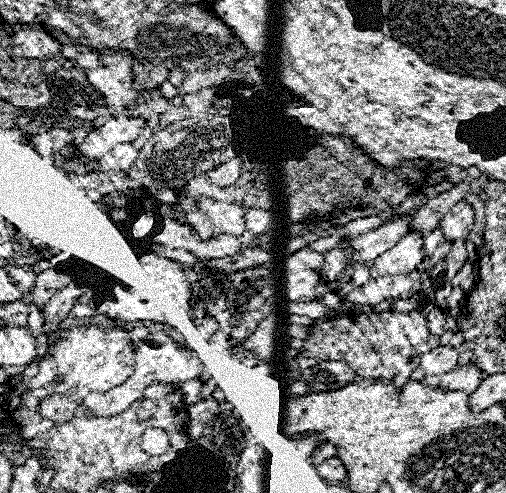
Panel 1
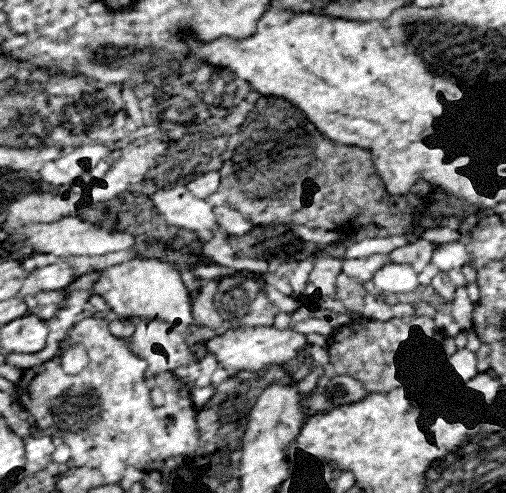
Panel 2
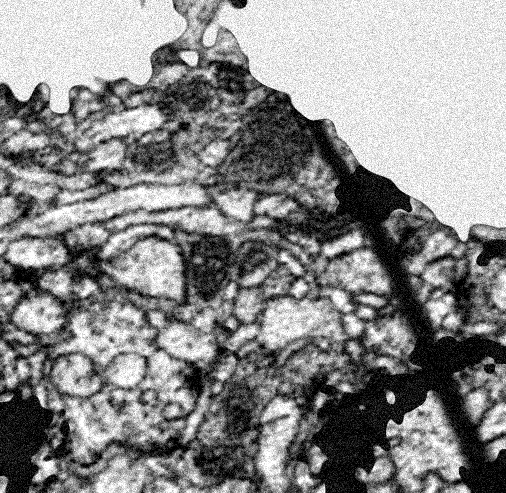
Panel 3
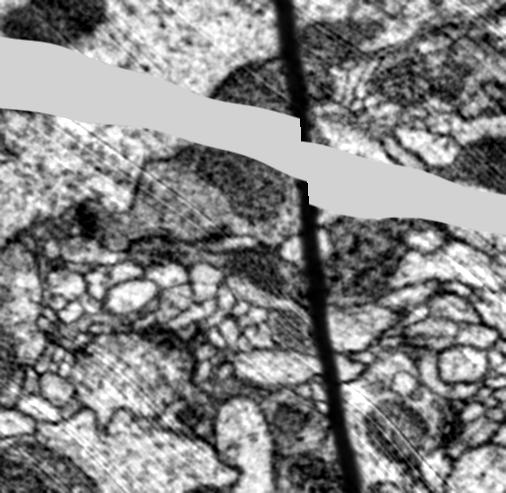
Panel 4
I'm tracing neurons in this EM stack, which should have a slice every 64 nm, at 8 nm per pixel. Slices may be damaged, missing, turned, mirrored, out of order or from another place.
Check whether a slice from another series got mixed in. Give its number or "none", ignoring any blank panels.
none

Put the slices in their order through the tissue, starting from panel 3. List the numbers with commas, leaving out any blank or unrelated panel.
3, 1, 2, 4

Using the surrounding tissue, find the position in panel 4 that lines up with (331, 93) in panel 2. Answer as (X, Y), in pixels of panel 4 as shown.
(198, 67)

